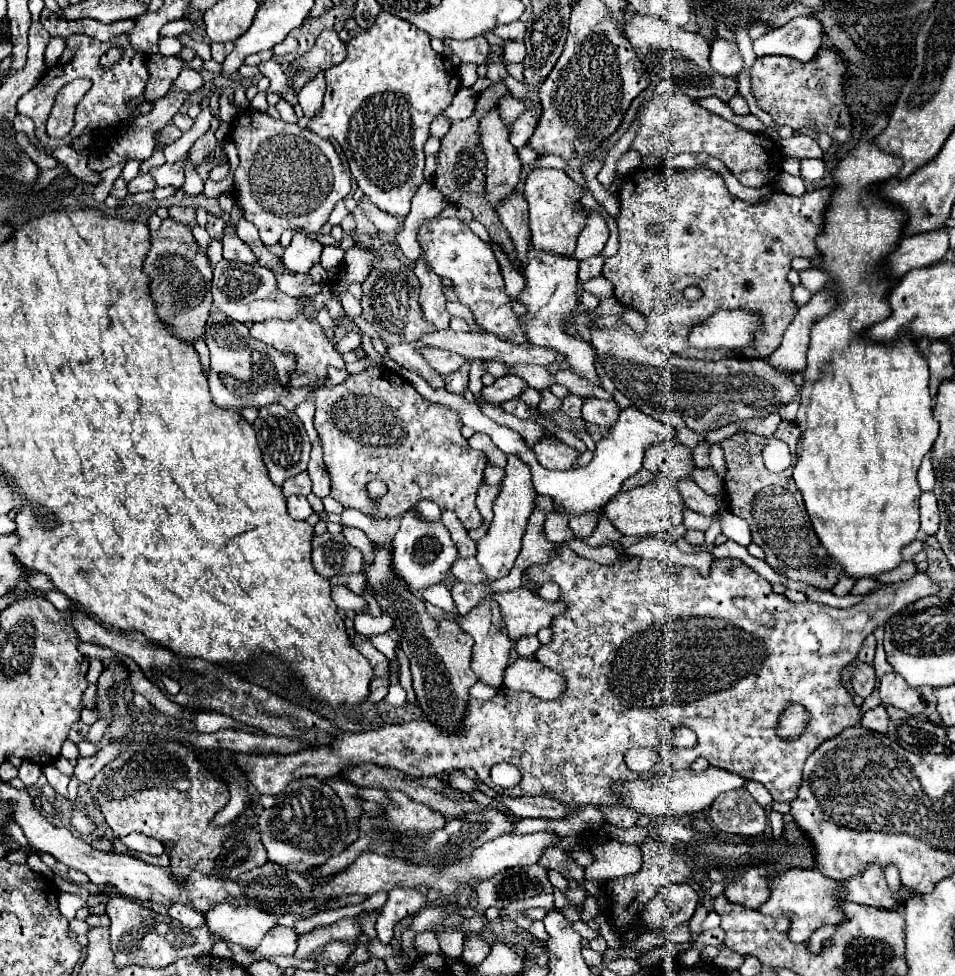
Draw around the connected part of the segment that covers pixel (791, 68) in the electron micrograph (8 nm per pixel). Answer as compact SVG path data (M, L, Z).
M820 48L810 62L796 62L788 56L764 56L756 58L750 68L750 92L756 98L758 106L766 110L776 124L790 126L794 130L814 128L816 132L824 132L838 142L846 142L850 138L850 114L844 104L844 88L842 88L844 80L846 80L846 68L842 64L842 58L836 50L828 48Z

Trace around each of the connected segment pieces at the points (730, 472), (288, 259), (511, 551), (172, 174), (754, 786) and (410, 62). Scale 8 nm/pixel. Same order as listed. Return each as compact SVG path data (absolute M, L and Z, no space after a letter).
M736 432L732 438L720 442L726 460L724 494L728 510L748 522L752 542L764 550L764 560L788 580L804 582L818 590L832 590L840 580L842 566L834 562L820 544L812 522L808 518L802 494L792 480L792 468L774 474L762 464L762 446L766 438L748 432Z
M294 234L290 246L282 254L282 262L290 272L306 274L314 264L320 262L322 244L318 240L308 238L306 234Z
M508 456L506 478L502 480L502 492L494 504L494 520L490 524L488 534L478 542L476 560L482 568L482 572L486 574L484 584L490 584L492 580L508 576L510 568L514 566L514 560L520 554L522 536L526 530L528 516L534 510L534 498L536 498L536 492L534 492L534 486L530 482L530 468L524 466L524 462L516 460L516 456Z
M162 164L156 168L150 168L152 178L156 180L158 186L174 186L180 188L184 184L184 170L182 164Z
M746 782L744 788L746 788L762 806L770 806L770 804L772 804L772 796L770 796L770 792L768 792L762 784L758 784L758 782Z
M380 12L370 30L364 30L346 42L346 58L336 68L330 68L326 78L326 96L322 114L308 122L308 128L320 138L336 138L342 146L348 166L368 196L380 210L392 216L408 216L410 200L418 186L424 182L424 142L428 140L430 122L450 106L460 88L456 72L442 72L442 56L430 46L426 32L414 24Z

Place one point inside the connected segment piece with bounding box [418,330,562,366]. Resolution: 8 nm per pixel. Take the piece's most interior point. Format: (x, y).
(471, 345)

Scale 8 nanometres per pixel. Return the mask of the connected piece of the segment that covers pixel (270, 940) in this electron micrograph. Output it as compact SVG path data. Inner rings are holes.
M278 926L264 936L260 948L254 954L258 954L258 956L276 956L276 954L292 956L296 952L296 944L298 944L296 938L298 938L298 932L294 928Z

